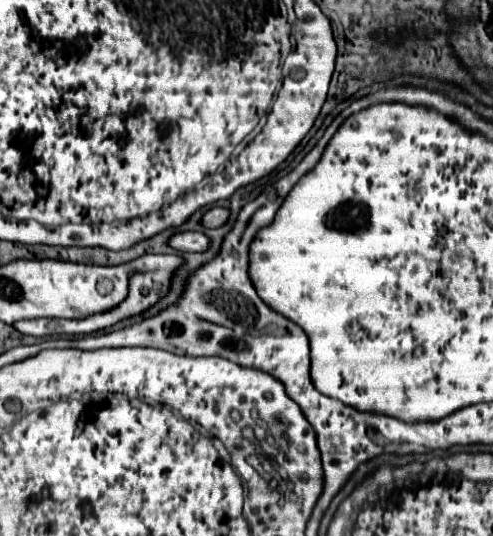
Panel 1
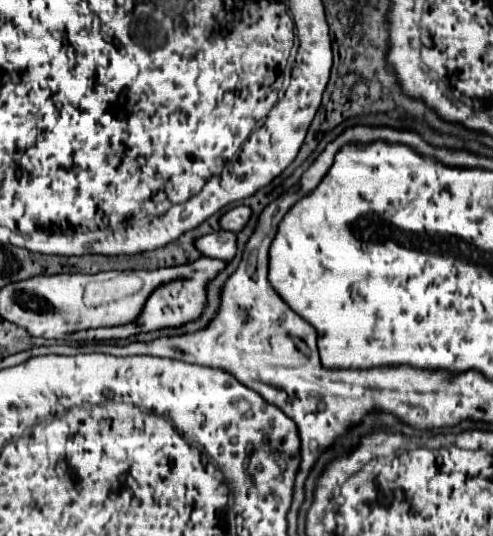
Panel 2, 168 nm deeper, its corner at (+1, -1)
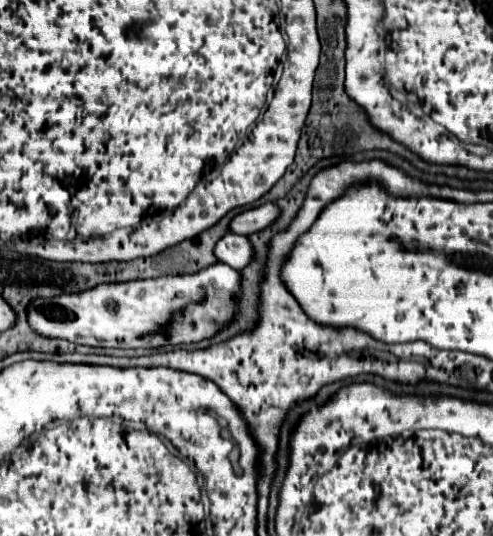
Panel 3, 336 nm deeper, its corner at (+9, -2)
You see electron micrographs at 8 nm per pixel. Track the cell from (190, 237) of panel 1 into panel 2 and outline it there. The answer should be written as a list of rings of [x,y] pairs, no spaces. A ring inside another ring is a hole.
[[[220,230],[216,234],[208,234],[198,238],[196,248],[210,258],[218,258],[230,262],[236,256],[236,234],[228,230]]]

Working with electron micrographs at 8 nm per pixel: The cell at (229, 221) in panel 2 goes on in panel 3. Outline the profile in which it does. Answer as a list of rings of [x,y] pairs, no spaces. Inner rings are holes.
[[[264,203],[260,207],[246,209],[230,221],[230,231],[238,233],[238,235],[252,235],[252,233],[268,227],[278,217],[278,213],[280,211],[274,203]]]

